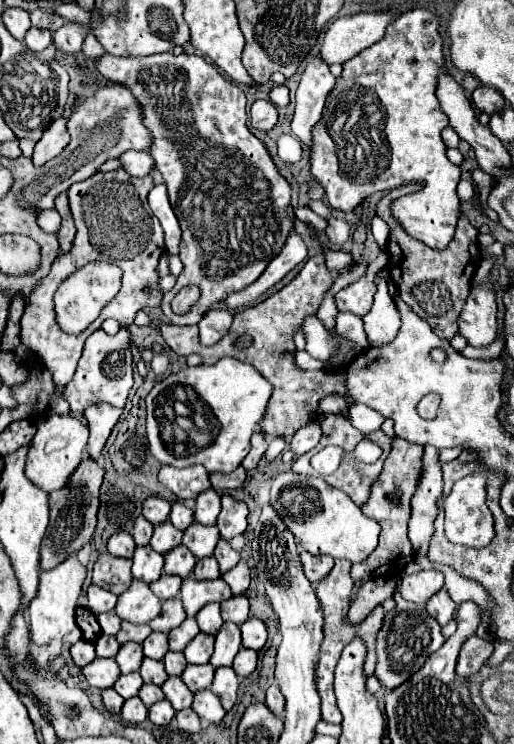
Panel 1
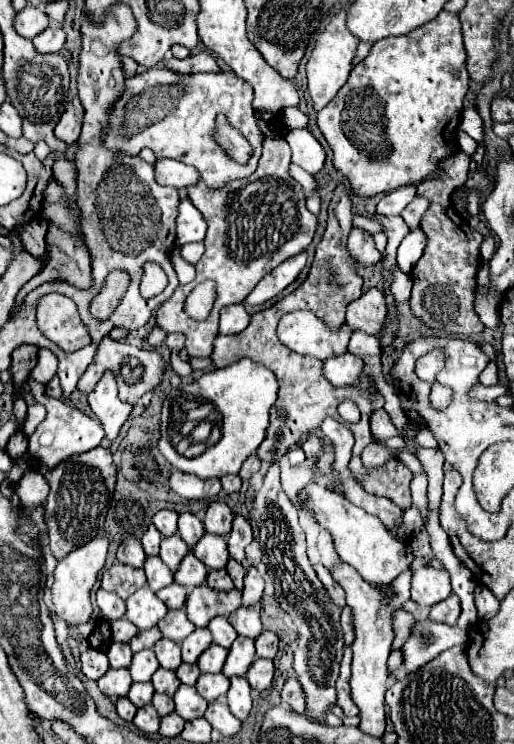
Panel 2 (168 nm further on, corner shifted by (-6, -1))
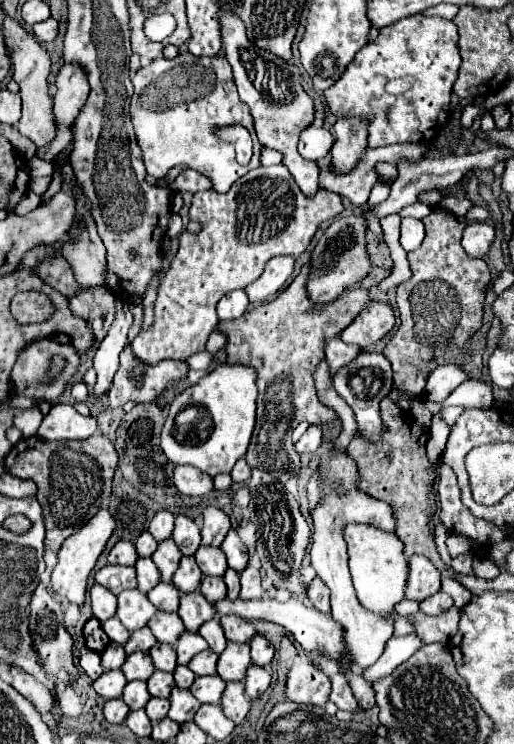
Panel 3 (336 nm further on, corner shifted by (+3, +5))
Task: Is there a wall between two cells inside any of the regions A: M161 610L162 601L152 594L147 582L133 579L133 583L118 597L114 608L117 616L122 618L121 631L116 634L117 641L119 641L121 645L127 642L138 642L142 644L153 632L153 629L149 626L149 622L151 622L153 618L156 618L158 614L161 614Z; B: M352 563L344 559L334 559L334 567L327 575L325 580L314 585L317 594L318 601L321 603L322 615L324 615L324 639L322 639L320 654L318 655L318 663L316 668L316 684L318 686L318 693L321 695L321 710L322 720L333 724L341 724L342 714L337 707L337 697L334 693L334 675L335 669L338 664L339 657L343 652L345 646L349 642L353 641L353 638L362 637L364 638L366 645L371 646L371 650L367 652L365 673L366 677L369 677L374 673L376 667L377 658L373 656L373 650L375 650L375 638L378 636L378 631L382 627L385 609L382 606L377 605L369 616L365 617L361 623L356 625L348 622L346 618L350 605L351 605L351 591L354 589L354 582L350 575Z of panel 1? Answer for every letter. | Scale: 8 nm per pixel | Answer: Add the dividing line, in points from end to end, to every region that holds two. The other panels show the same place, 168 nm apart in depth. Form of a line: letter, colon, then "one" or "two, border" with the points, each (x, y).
A: two, border (122, 621), (131, 621), (137, 624), (148, 623)
B: one

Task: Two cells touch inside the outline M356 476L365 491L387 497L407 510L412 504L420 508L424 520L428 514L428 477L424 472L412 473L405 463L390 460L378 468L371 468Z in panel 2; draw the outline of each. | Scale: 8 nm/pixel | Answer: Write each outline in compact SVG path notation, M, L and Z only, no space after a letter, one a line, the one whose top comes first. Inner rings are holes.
M390 460L378 468L371 468L365 474L356 476L365 491L380 497L387 497L396 505L407 510L412 505L410 481L413 474L405 463L398 460Z
M424 472L413 474L410 481L410 492L412 495L412 504L420 508L424 520L427 520L428 514L428 477Z

